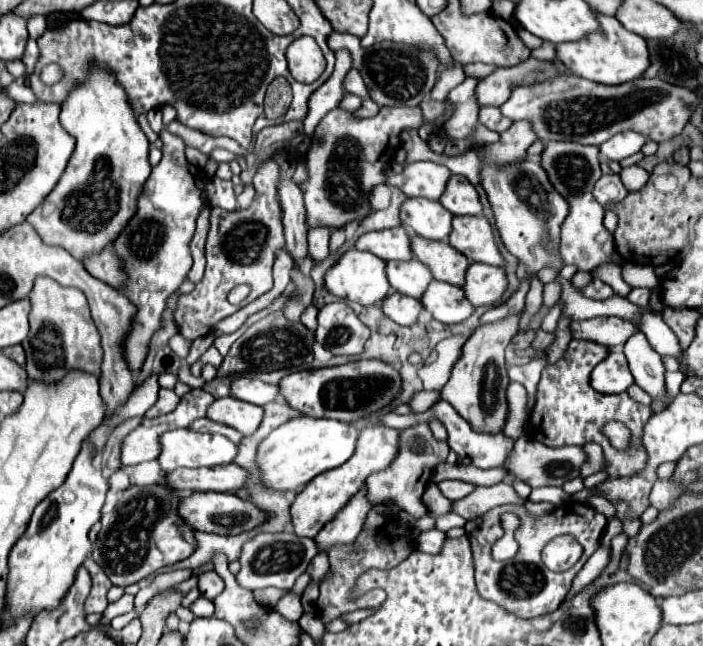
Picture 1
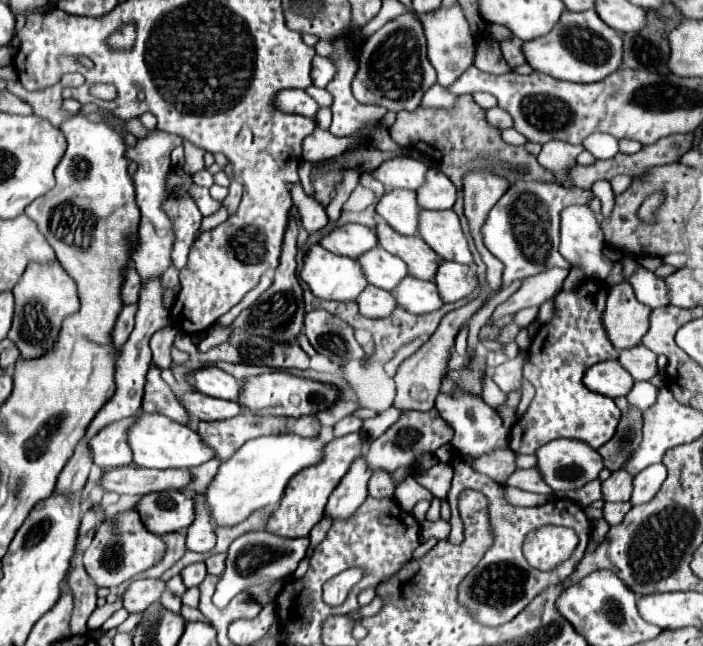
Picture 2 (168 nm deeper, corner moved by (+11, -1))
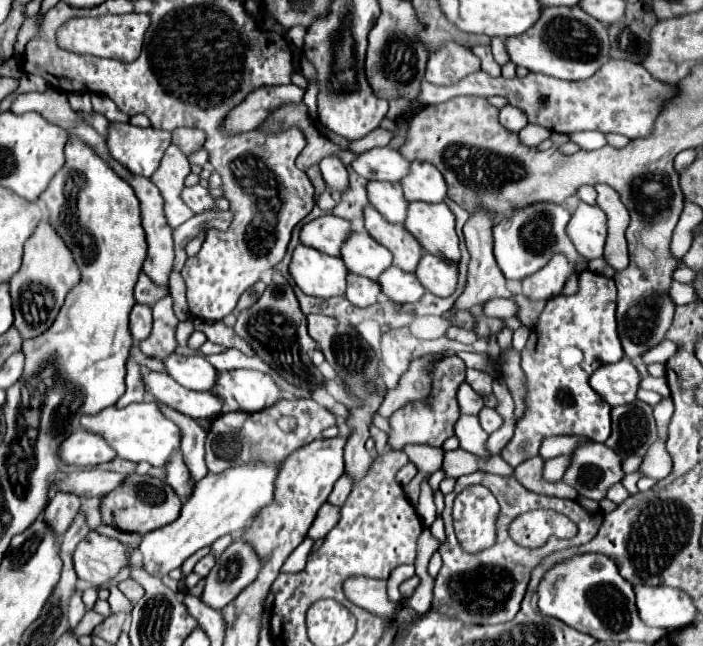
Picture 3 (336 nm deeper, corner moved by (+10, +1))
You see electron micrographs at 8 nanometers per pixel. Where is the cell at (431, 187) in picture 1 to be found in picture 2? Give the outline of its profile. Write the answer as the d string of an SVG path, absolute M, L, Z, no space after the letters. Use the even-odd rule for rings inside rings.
M396 157L396 159L390 159L390 161L382 163L372 173L372 177L376 177L386 189L402 187L402 189L416 191L416 189L420 189L424 185L428 169L430 167L426 163L422 163L420 159Z

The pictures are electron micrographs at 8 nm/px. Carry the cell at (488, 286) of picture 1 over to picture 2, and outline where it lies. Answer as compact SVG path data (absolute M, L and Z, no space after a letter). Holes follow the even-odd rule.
M440 261L438 273L436 273L436 285L442 301L454 303L454 301L460 301L462 297L468 297L478 287L478 277L470 265Z

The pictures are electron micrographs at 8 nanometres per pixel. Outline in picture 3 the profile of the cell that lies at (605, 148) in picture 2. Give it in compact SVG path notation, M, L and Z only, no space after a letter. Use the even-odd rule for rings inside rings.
M581 131L581 133L571 133L569 139L573 143L577 143L581 149L585 151L591 151L591 149L601 149L607 145L605 141L605 135L599 133L599 131Z

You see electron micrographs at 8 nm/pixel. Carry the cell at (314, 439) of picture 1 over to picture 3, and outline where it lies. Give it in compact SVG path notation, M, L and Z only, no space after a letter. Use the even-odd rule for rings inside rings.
M277 463L231 467L219 475L209 473L195 485L193 493L185 499L177 521L165 525L165 529L155 529L143 535L139 545L139 553L143 555L143 571L155 577L163 577L169 571L181 567L183 561L201 547L211 545L221 535L243 529L261 507L271 503L275 477Z

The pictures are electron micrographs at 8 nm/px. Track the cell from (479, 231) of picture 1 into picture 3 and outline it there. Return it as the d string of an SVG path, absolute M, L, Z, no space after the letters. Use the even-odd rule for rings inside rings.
M413 201L407 209L405 229L419 241L419 245L447 261L459 261L459 237L455 233L455 215L445 203Z

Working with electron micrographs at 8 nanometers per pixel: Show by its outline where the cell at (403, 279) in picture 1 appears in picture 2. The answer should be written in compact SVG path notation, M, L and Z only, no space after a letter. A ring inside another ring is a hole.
M376 247L374 251L360 255L360 265L364 267L368 283L386 291L394 291L400 279L408 277L406 263L382 247Z

